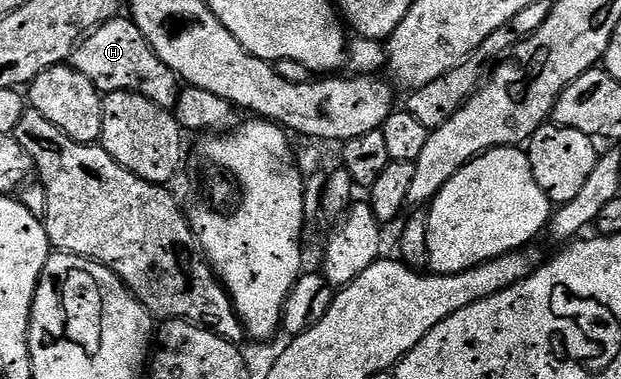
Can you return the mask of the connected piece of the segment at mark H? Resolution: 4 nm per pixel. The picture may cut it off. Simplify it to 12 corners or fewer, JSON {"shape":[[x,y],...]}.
{"shape":[[132,17],[85,35],[71,65],[102,95],[176,107],[177,74]]}

